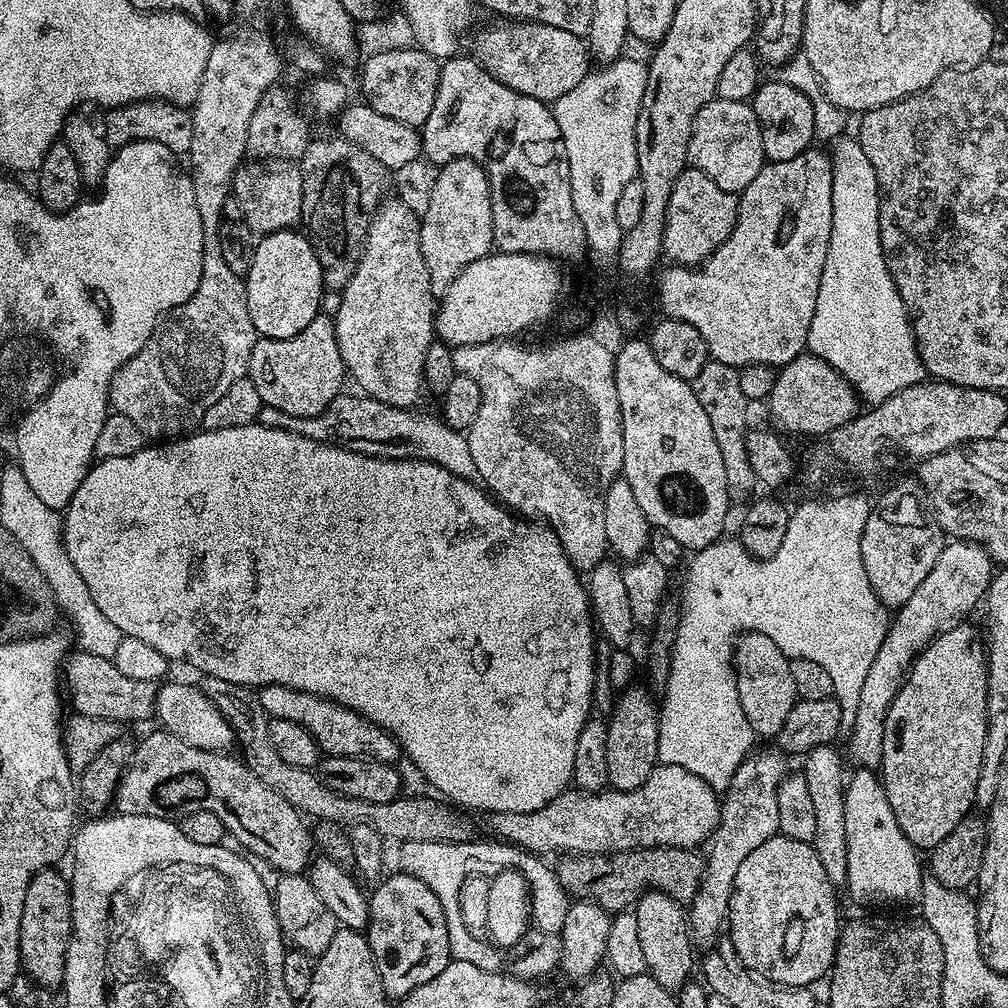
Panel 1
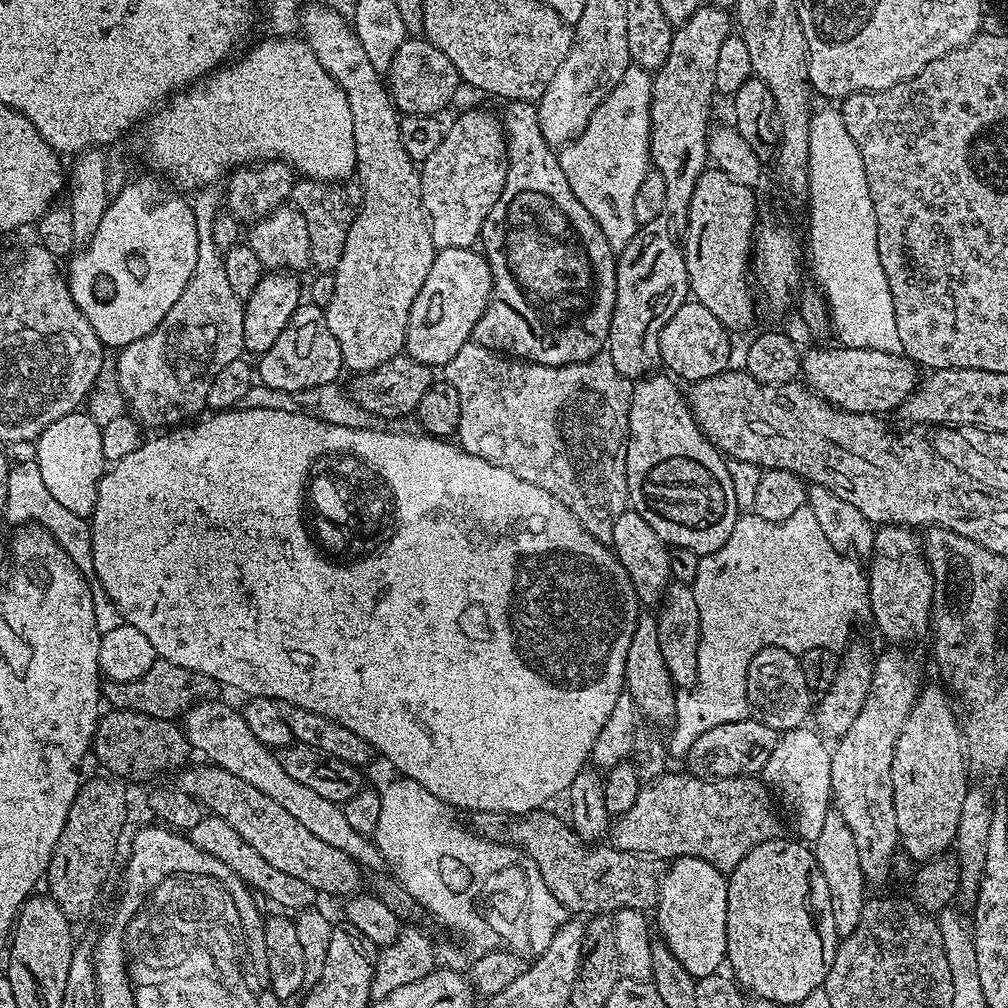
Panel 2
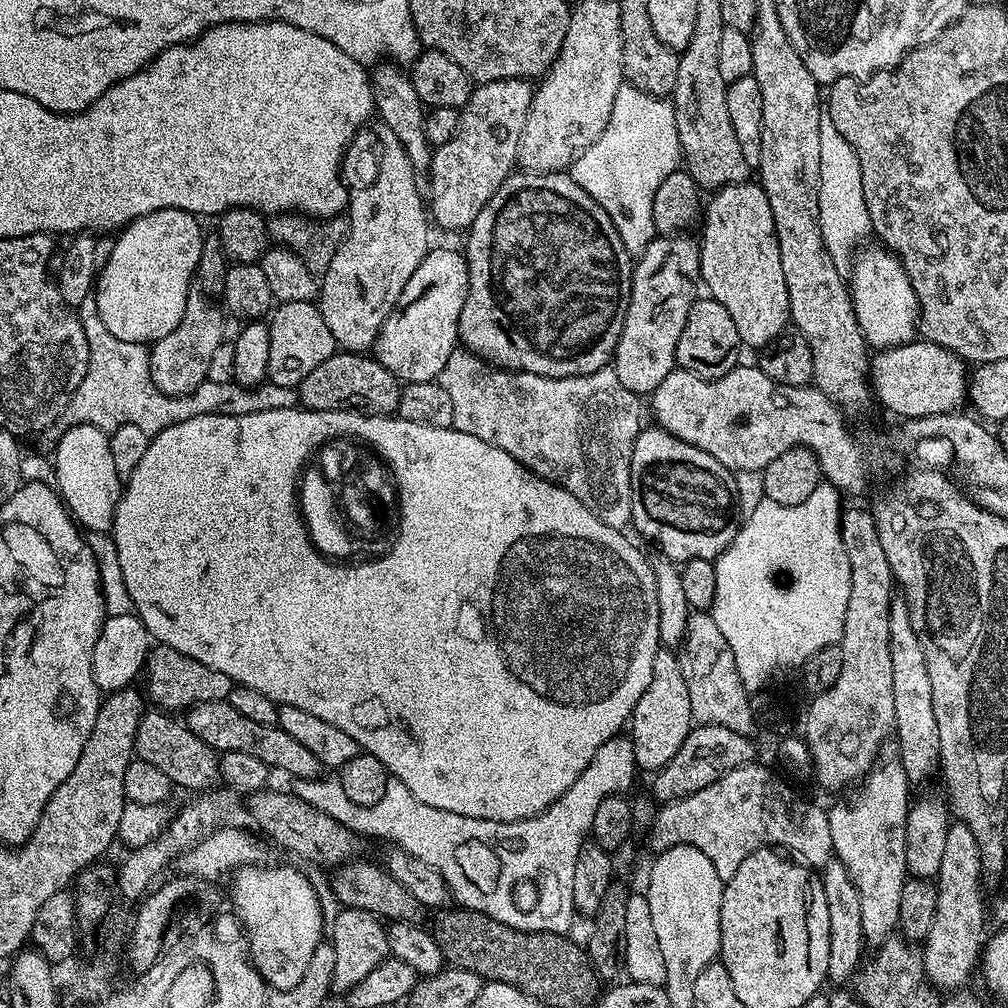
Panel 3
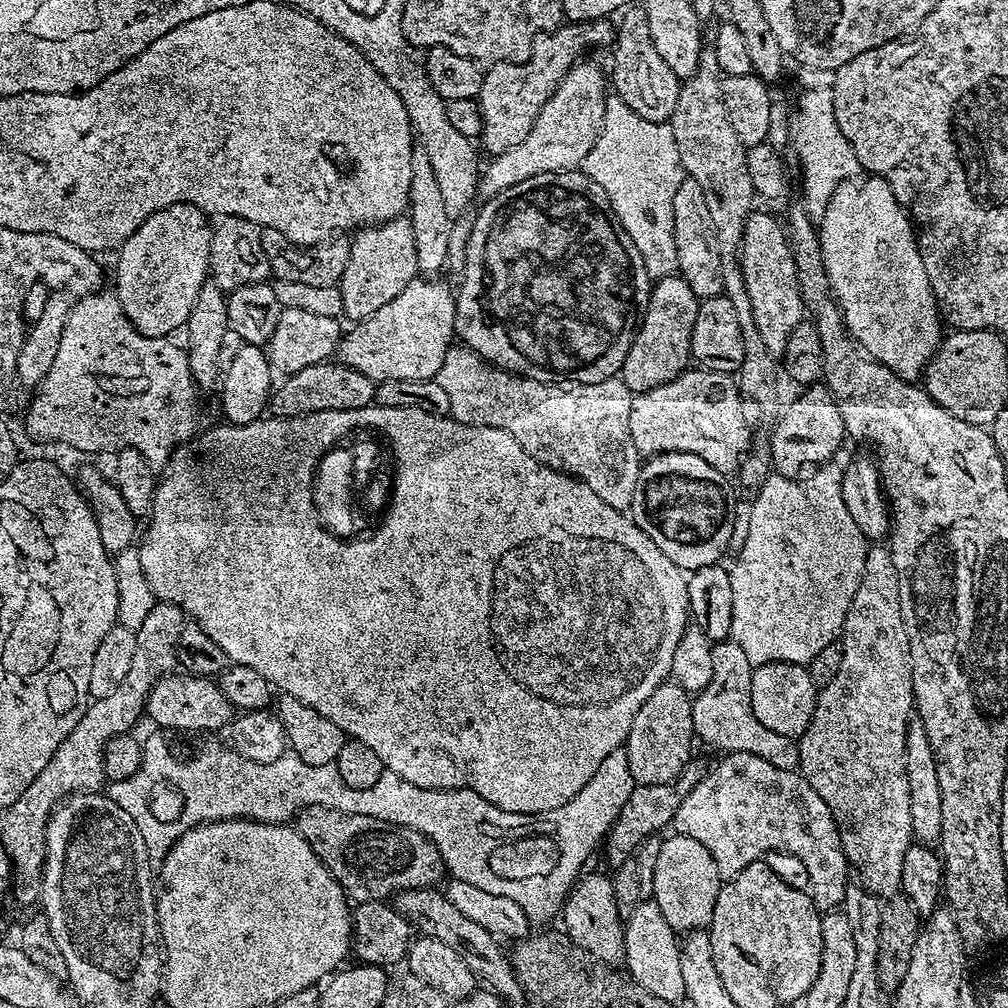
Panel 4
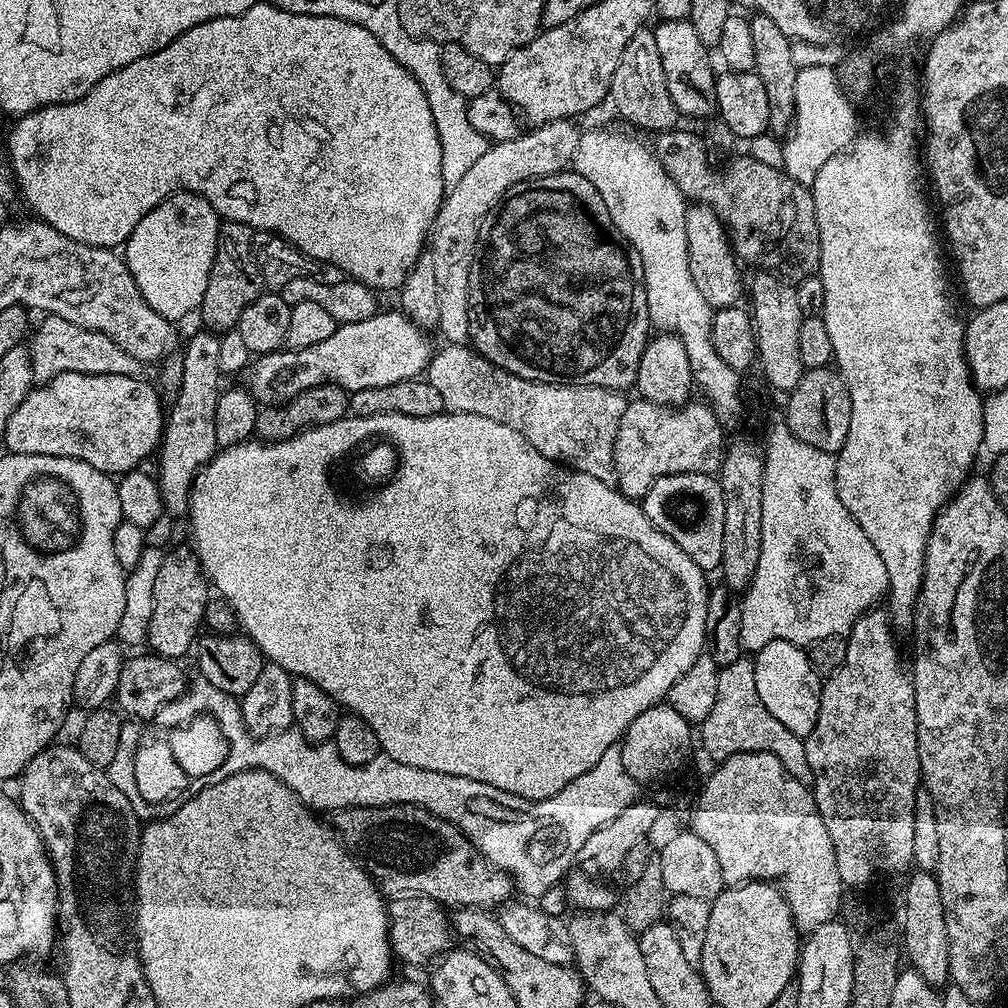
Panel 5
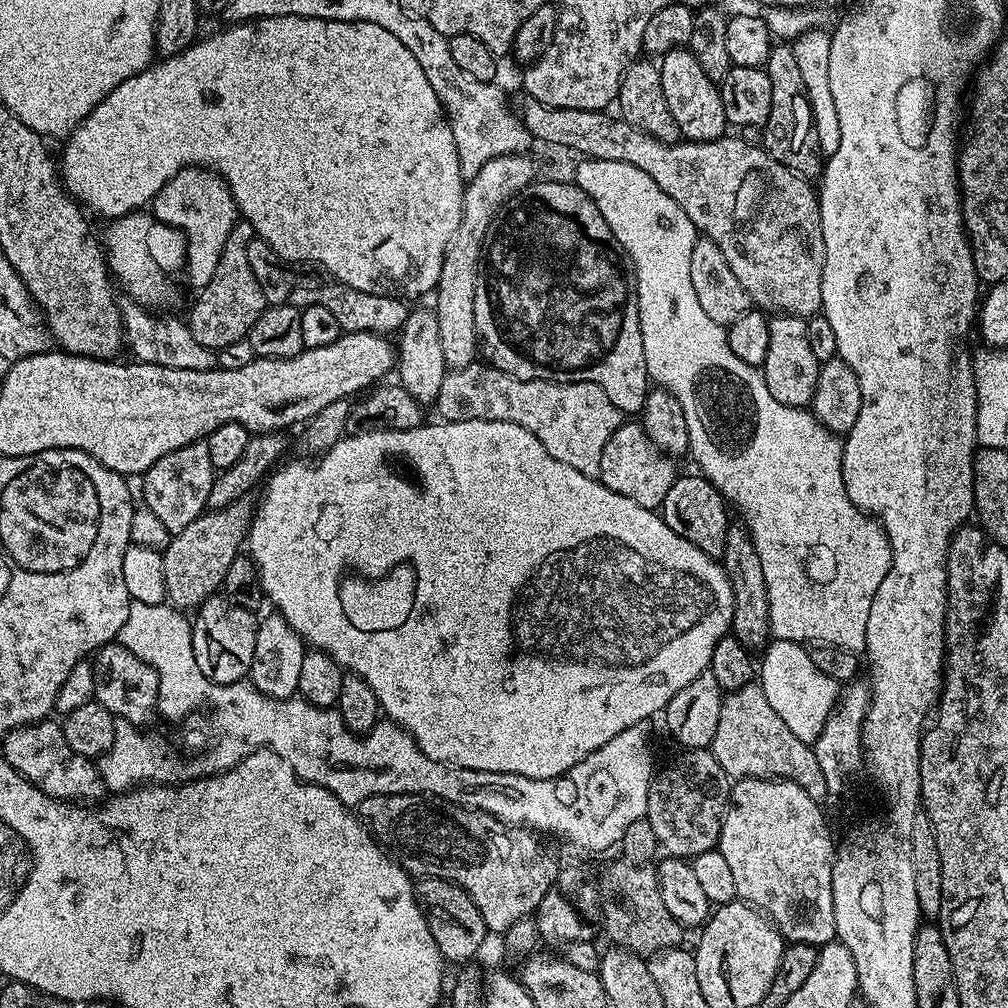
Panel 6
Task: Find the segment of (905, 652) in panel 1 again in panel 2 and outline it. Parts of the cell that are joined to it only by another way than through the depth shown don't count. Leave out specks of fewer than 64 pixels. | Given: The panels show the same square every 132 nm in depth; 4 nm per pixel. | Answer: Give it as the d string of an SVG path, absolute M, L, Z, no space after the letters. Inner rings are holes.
M884 652L875 657L872 666L872 681L866 694L866 702L862 702L862 710L858 710L858 718L854 718L850 730L842 734L831 749L830 786L832 802L835 808L850 826L850 834L854 834L854 843L858 846L858 862L862 862L862 874L869 885L880 884L888 876L892 868L892 855L898 852L900 835L898 834L898 818L894 818L894 790L892 789L892 767L894 766L894 746L898 746L898 734L902 734L902 726L906 726L906 718L920 695L920 676L911 658L904 652Z

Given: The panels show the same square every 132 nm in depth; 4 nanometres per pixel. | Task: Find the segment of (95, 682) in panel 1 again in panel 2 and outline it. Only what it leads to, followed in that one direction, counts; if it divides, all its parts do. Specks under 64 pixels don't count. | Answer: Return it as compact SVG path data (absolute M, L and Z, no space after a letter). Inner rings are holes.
M157 658L154 666L142 674L142 678L134 678L134 682L114 682L108 680L103 685L102 696L109 700L112 708L134 710L138 714L150 714L150 718L163 720L176 720L183 717L184 713L207 700L217 699L221 695L221 685L217 684L210 674L202 674L198 670L186 670L186 666L174 666L174 662L166 662Z

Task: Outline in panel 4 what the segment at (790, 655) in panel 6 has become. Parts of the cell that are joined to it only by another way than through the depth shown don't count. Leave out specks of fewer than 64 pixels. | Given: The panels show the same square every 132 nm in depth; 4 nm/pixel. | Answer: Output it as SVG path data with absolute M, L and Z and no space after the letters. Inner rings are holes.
M781 660L755 665L750 682L750 702L754 706L754 718L758 718L762 726L777 734L799 738L806 726L810 726L810 718L814 718L817 691L814 678L810 678L805 665Z

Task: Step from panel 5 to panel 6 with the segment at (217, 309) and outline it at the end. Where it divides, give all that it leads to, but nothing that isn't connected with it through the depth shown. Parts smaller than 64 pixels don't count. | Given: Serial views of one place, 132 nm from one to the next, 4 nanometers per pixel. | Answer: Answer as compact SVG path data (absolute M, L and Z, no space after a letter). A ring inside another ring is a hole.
M243 218L237 219L236 225L230 230L230 238L226 238L226 246L222 246L214 275L204 288L195 293L196 301L186 315L186 323L194 338L206 348L219 350L230 346L230 342L245 339L265 310L262 286L258 286L254 270L250 270L250 258L246 258L246 246L253 238L250 222Z

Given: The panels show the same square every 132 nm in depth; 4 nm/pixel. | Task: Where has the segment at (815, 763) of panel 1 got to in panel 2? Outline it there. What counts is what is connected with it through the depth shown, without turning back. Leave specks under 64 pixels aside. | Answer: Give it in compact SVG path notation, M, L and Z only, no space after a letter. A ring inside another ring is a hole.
M829 808L822 830L814 842L816 861L822 870L822 878L826 878L826 887L830 889L830 910L834 913L834 930L837 937L850 935L858 926L866 901L866 881L862 874L862 862L858 862L858 846L854 843L854 834L850 834L850 826L835 808Z

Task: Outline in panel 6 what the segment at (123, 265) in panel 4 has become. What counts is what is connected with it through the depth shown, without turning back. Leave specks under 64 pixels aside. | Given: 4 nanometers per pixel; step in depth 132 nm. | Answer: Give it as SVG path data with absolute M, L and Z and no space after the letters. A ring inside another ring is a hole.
M189 166L170 178L162 190L158 190L150 211L157 220L184 233L188 280L193 284L193 289L204 288L218 267L222 246L226 246L226 238L230 238L230 230L238 219L236 203L227 182L203 166Z

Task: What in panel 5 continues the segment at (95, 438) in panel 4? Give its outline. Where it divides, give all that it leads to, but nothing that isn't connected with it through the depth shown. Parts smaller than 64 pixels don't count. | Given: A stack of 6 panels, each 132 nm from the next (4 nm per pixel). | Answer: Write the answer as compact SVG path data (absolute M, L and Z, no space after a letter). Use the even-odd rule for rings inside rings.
M45 315L40 325L35 325L30 336L30 355L32 374L37 381L53 380L63 372L81 372L82 374L126 374L137 375L142 364L126 353L106 334L83 329L65 319Z

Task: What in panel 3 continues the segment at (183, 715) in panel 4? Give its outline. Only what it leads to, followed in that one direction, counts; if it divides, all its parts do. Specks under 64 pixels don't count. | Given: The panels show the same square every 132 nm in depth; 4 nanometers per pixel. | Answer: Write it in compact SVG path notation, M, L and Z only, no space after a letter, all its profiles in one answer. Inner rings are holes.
M227 700L218 702L202 702L195 704L193 708L187 709L186 723L195 736L202 738L206 746L213 748L217 754L226 752L242 752L244 754L254 754L270 770L276 768L286 775L292 776L296 780L314 780L321 775L322 766L306 746L302 746L286 730L282 730L275 724L262 726L262 722L253 722L252 719L238 714L234 706L230 706Z

